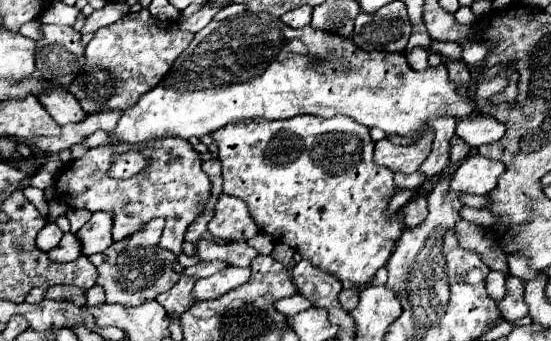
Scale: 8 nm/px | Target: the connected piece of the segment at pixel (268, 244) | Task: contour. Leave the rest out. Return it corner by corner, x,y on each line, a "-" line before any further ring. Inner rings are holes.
260,231
256,237
252,237
252,239
248,239
248,243
254,247
254,249
258,249
258,253
272,253
272,249
274,249
274,239
268,235
268,233
264,233
264,231

